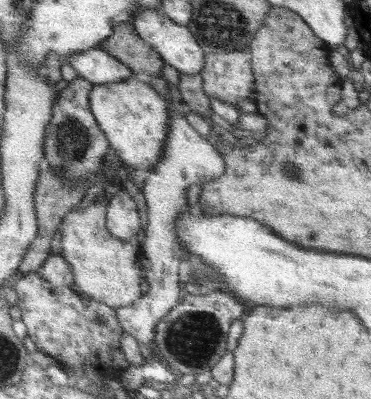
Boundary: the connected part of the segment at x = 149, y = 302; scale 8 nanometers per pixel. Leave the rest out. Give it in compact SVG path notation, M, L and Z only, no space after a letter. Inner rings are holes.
M153 77L148 83L160 95L167 99L171 110L171 132L166 142L165 157L144 174L143 188L141 189L147 204L147 226L143 240L143 264L146 266L146 277L149 290L147 294L134 302L133 305L119 307L116 310L119 323L127 334L131 334L137 342L152 343L155 326L163 316L177 306L187 288L179 284L178 272L182 262L179 254L182 252L178 242L178 227L176 222L180 214L189 205L189 189L192 185L206 183L214 178L221 177L226 172L223 157L219 153L216 141L207 142L199 136L173 104L173 96L169 94L169 86L163 77Z

